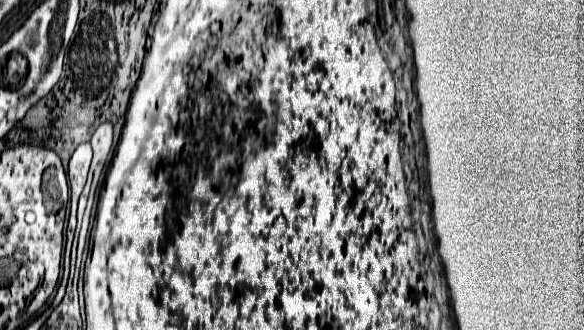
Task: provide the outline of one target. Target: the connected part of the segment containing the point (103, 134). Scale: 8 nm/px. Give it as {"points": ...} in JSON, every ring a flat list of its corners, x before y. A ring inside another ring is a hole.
{"points":[[101,123,97,131,93,133,91,145,93,145,93,163,103,163,111,151,111,141,113,141,113,127,111,123]]}

